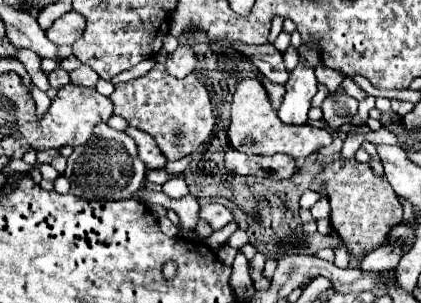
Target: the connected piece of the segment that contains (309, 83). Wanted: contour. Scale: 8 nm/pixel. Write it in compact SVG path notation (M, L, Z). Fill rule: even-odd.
M304 61L298 63L294 71L290 71L290 79L286 83L286 95L278 107L278 117L290 125L302 125L308 121L310 99L318 91L318 81L314 75L314 67L308 67Z

